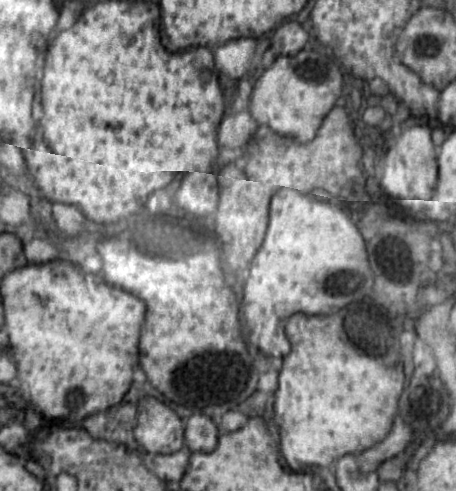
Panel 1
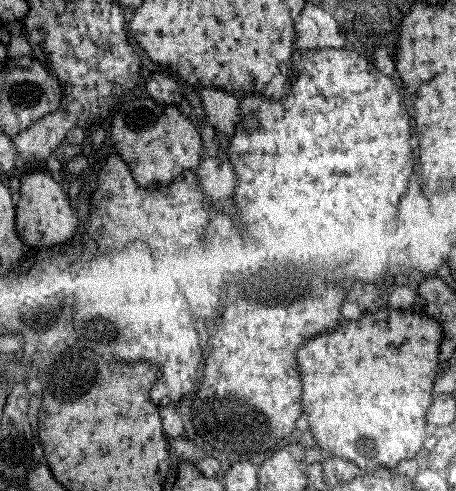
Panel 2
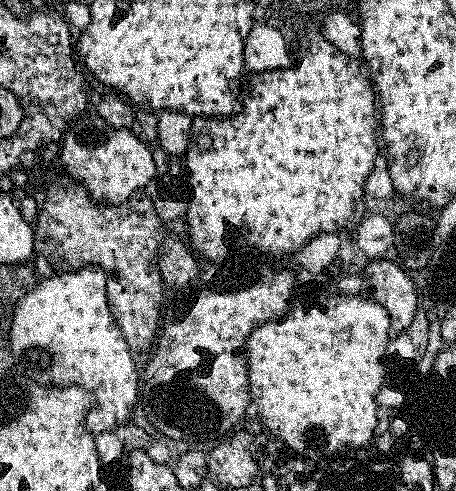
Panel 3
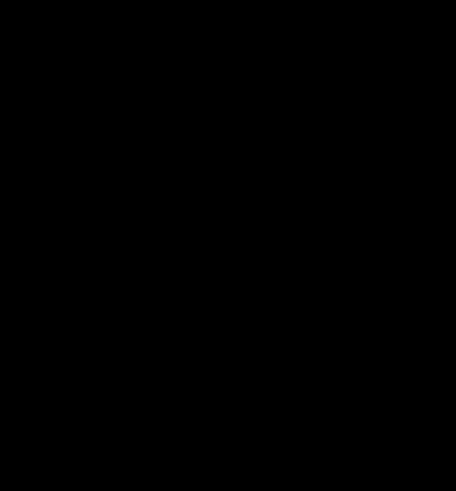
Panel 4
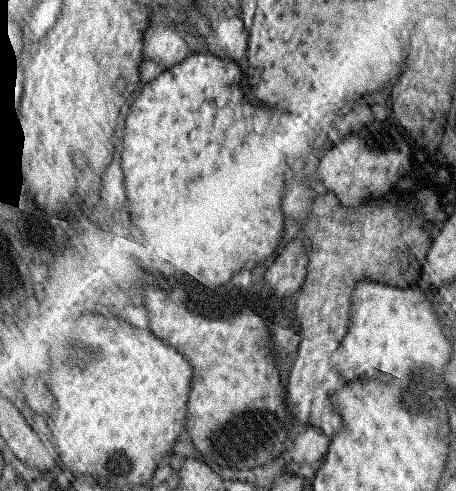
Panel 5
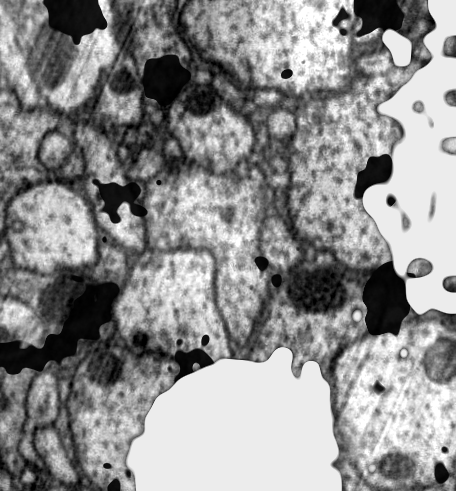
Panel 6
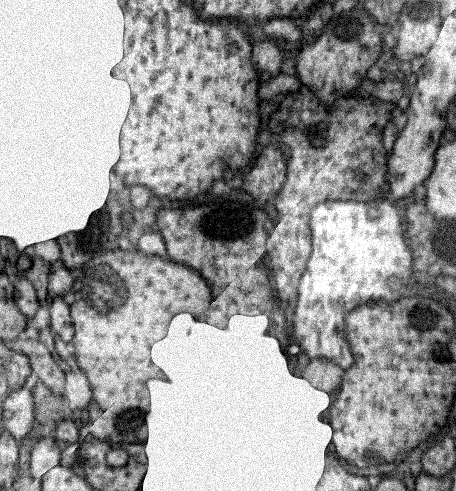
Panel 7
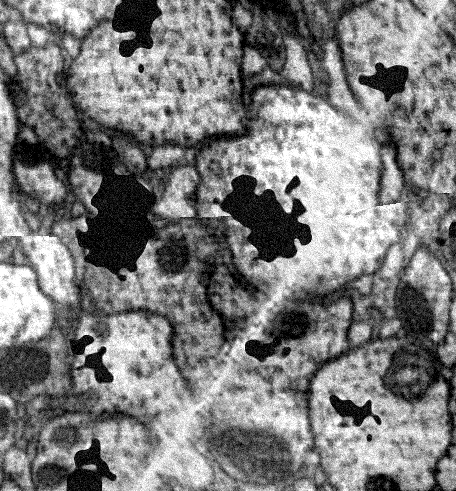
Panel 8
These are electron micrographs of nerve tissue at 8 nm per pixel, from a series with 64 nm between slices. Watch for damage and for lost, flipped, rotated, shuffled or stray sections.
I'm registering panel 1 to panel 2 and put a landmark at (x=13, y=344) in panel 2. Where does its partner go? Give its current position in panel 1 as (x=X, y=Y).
(x=427, y=297)

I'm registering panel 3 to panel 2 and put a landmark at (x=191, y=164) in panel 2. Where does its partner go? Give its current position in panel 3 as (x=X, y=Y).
(x=142, y=185)

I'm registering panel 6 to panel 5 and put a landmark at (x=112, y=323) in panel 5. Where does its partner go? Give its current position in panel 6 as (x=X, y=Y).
(x=413, y=324)

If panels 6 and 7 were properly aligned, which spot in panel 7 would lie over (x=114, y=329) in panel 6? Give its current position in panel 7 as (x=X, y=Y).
(x=414, y=279)

